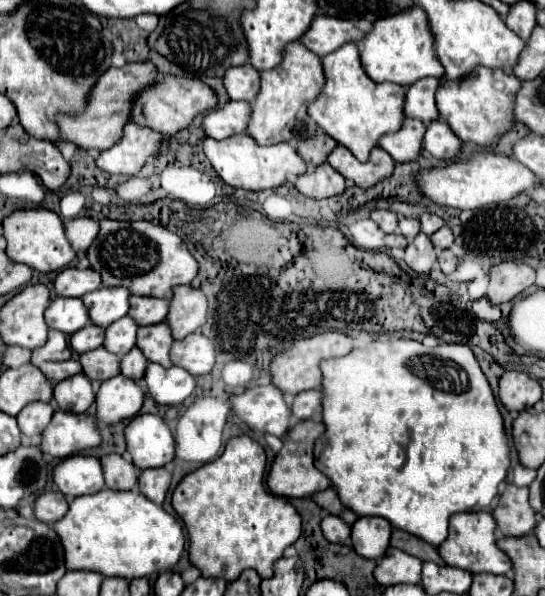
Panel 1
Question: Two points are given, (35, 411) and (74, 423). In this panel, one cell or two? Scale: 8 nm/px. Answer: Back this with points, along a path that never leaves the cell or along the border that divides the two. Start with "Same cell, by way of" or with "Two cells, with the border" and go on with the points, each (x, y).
Two cells, with the border (39, 437), (46, 429), (46, 426), (52, 421), (56, 408)

